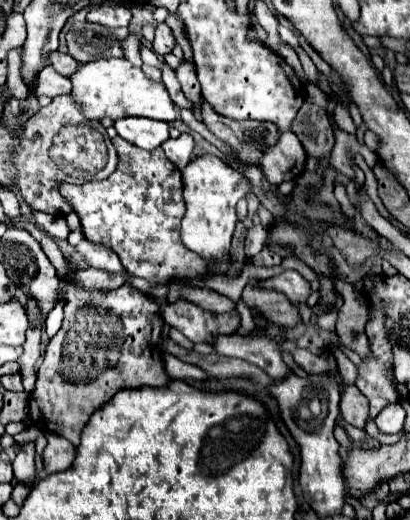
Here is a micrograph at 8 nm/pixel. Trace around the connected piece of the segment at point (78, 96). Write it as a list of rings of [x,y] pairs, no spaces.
[[[97,59],[81,63],[79,69],[69,77],[73,83],[71,97],[79,111],[87,119],[121,119],[121,117],[149,117],[159,121],[175,121],[177,109],[163,83],[149,81],[139,67],[133,67],[127,59]]]

